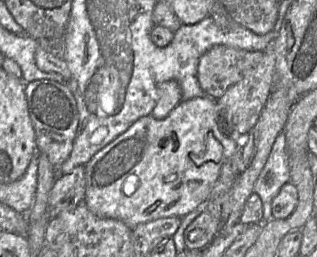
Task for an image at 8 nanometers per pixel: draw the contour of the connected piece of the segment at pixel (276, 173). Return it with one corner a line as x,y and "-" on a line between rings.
282,131
276,137
269,157
261,170
253,188
262,202
263,222
272,218
272,200
279,193
281,187
290,181
286,138

